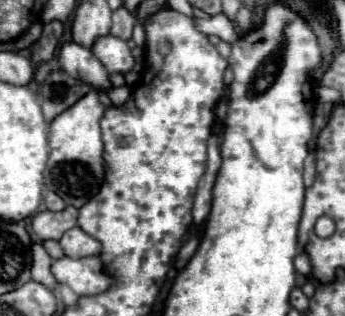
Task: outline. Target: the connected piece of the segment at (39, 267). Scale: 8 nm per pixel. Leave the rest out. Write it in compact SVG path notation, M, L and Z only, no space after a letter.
M41 244L31 246L31 258L33 258L33 262L31 262L31 278L45 284L47 288L53 288L57 284L53 274L51 274L53 258L45 252L45 248Z

